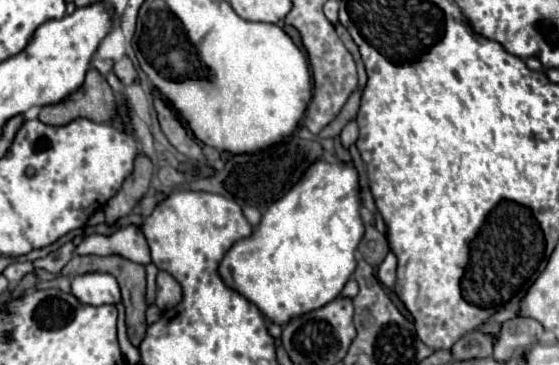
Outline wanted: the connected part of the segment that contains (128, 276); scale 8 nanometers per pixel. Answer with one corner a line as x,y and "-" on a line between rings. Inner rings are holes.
75,255
65,267
65,273
69,273
69,275
81,275
81,273
91,273
91,271
109,273
119,281
121,299
123,299
123,305
125,305
127,337
137,347
141,343
143,335
145,335
145,329
147,329
147,323
145,323
145,309
147,309
147,301
145,301
145,267
139,265
139,263
133,263
125,257
119,257
119,255
109,255
109,257
97,257
97,255
81,257
81,255

